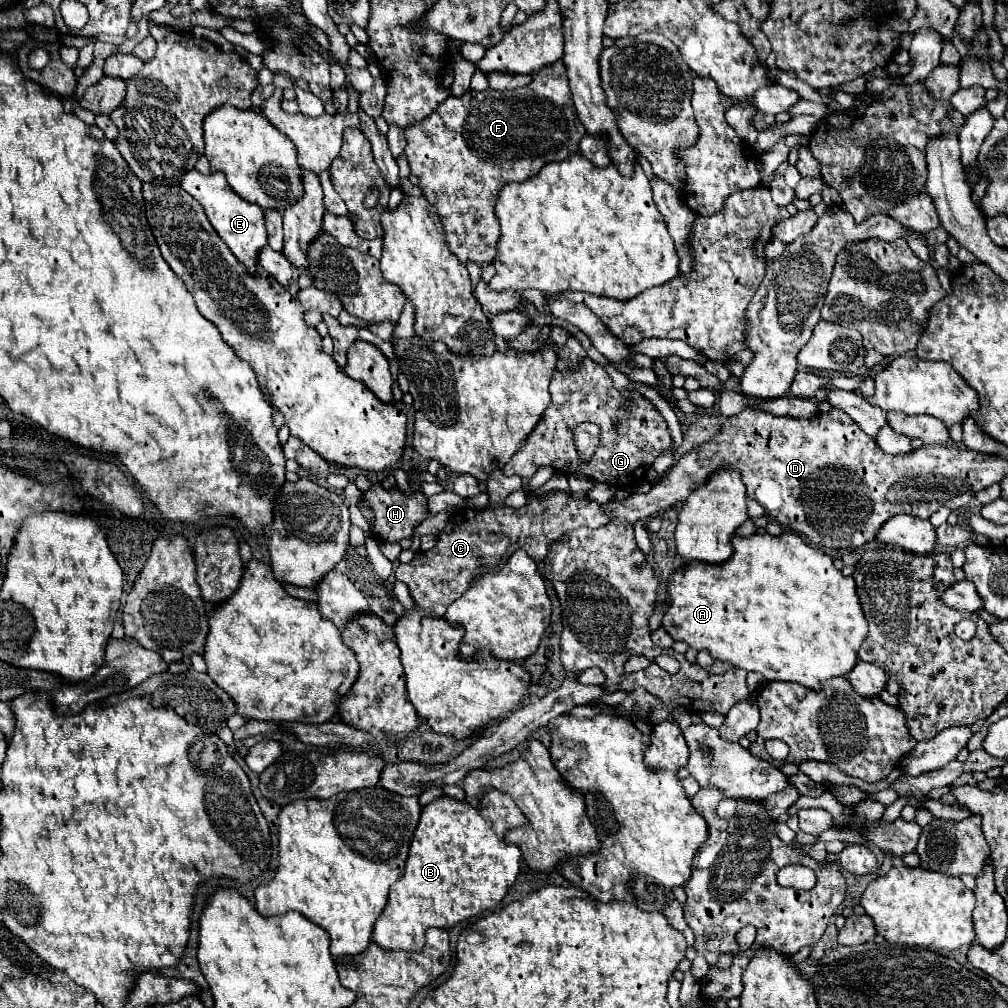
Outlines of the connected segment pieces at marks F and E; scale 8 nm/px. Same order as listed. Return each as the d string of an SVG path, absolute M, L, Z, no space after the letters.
M559 59L549 67L541 67L531 73L533 81L521 89L513 91L467 91L461 97L449 95L431 115L423 121L411 123L405 129L405 157L409 161L411 173L419 179L419 187L425 199L435 207L439 221L445 229L445 245L455 253L455 257L467 265L485 265L495 259L497 249L497 219L493 215L493 203L497 199L499 187L511 181L525 181L535 175L543 165L551 161L567 159L579 151L579 141L585 135L585 127L579 123L573 95L569 89L569 79L565 75L565 65Z
M197 169L187 171L179 185L203 205L207 219L211 221L211 225L219 233L219 237L227 243L227 247L233 251L233 255L249 271L255 271L257 253L261 247L267 245L267 231L265 231L261 207L253 207L253 203L245 203L245 199L241 199L239 195L233 195L233 191L229 191L229 185L225 183L225 175L221 175L219 171L209 173L209 175L201 175Z

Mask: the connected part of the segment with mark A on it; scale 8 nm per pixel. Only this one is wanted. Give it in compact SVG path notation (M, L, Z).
M785 531L779 537L769 535L769 533L753 533L749 537L733 535L731 543L733 543L733 555L727 561L717 563L717 565L693 561L689 565L685 563L683 567L679 567L679 569L675 569L671 573L671 577L667 579L667 599L669 599L669 603L667 603L667 609L665 609L665 615L663 615L665 631L675 641L685 641L685 643L689 643L689 647L693 647L697 651L707 649L715 659L727 661L727 663L731 663L731 665L735 665L739 669L745 669L745 671L757 671L767 681L793 681L793 683L805 685L805 687L809 687L813 691L819 691L819 685L821 685L823 679L837 677L837 675L845 677L855 667L857 649L861 647L861 643L867 637L867 621L863 617L863 611L861 611L861 605L859 605L859 597L855 593L853 577L845 577L839 569L835 569L831 555L823 553L821 549L815 549L815 547L807 545L795 531Z

